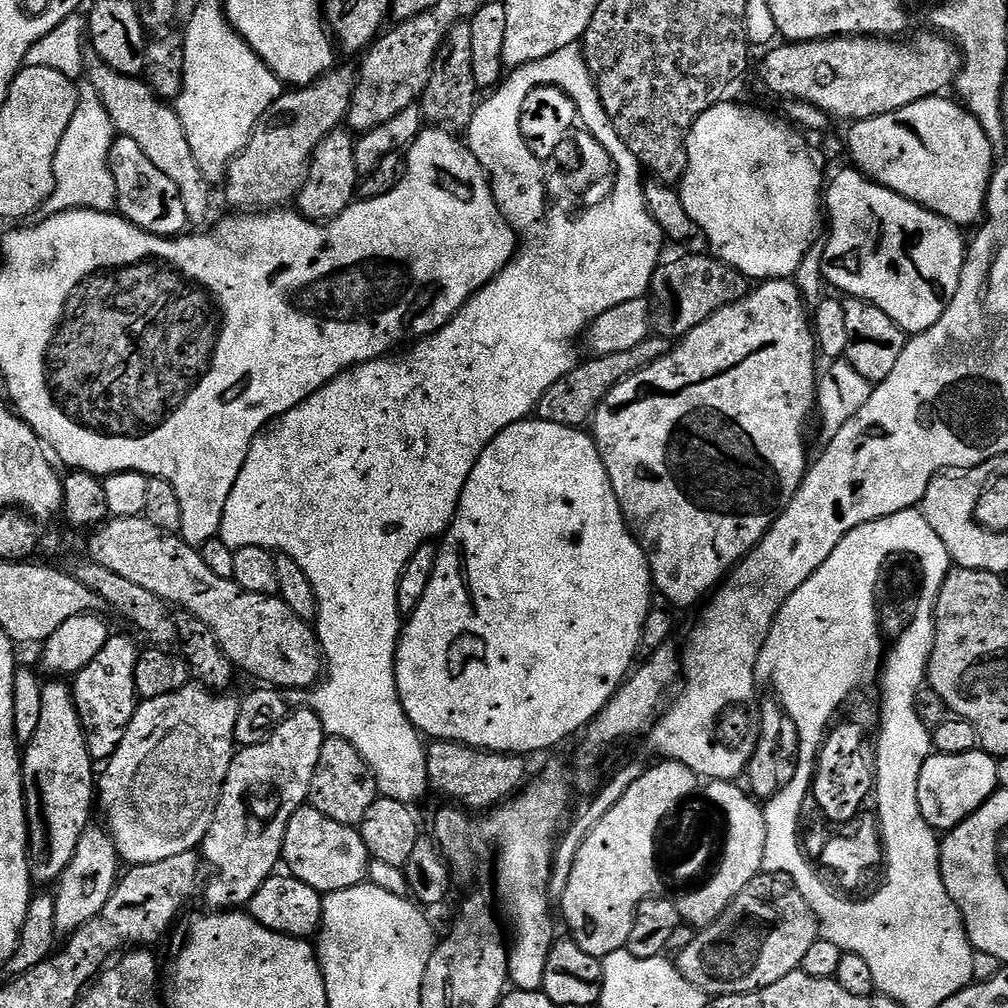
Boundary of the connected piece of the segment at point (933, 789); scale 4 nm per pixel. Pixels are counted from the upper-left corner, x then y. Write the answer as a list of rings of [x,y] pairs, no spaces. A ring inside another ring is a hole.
[[[983,750],[929,756],[922,766],[922,774],[918,774],[918,810],[922,810],[922,818],[926,818],[931,828],[944,834],[966,822],[966,818],[970,818],[970,814],[979,810],[1000,788],[996,762],[997,757]]]

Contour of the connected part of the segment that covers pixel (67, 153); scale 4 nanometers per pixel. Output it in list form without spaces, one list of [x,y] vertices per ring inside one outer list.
[[[87,82],[81,83],[78,95],[80,101],[74,110],[74,118],[70,118],[70,126],[66,126],[62,142],[58,142],[58,154],[54,154],[56,189],[40,207],[41,217],[69,212],[75,208],[89,208],[99,212],[111,212],[116,208],[114,174],[110,174],[108,165],[110,146],[114,139],[112,119],[110,114],[106,114],[106,106],[102,106],[102,98],[98,98],[98,90],[94,90],[94,86]]]

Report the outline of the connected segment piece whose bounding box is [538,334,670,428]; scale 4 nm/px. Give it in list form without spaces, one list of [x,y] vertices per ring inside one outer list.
[[[653,334],[648,339],[638,342],[638,346],[633,346],[631,350],[622,350],[622,354],[592,356],[585,364],[584,361],[577,363],[576,368],[570,370],[570,374],[558,378],[558,382],[554,382],[550,390],[546,390],[546,394],[540,400],[539,419],[571,428],[587,425],[596,415],[596,408],[606,398],[610,389],[630,378],[635,372],[641,372],[646,366],[658,362],[658,358],[662,358],[669,351],[669,341],[659,334]]]

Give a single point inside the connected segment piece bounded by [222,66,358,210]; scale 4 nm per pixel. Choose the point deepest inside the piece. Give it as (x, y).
(271, 169)

